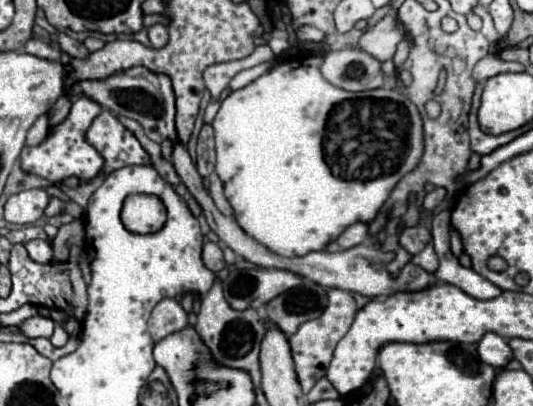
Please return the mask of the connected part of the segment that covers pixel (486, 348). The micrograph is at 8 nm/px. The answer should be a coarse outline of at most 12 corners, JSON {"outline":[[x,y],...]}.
{"outline":[[488,332],[478,342],[482,362],[504,368],[514,356],[510,344]]}

